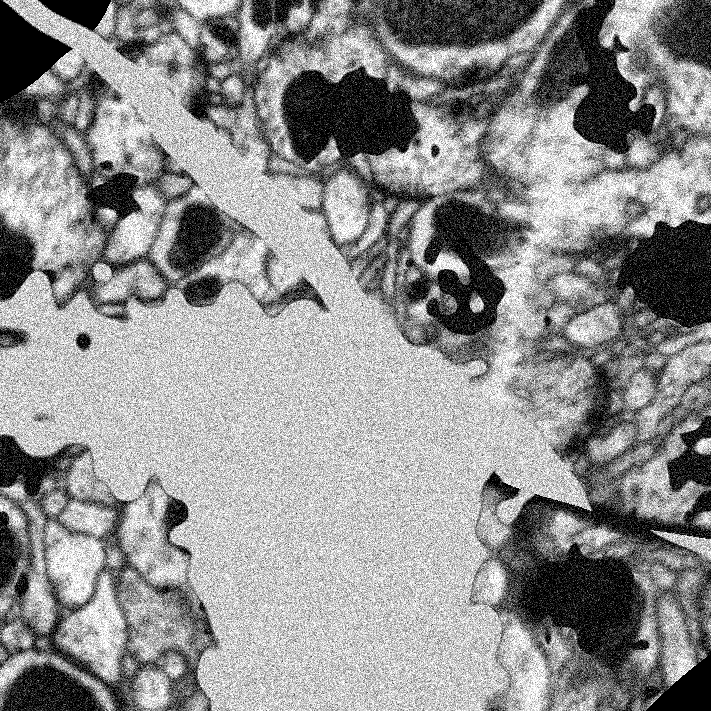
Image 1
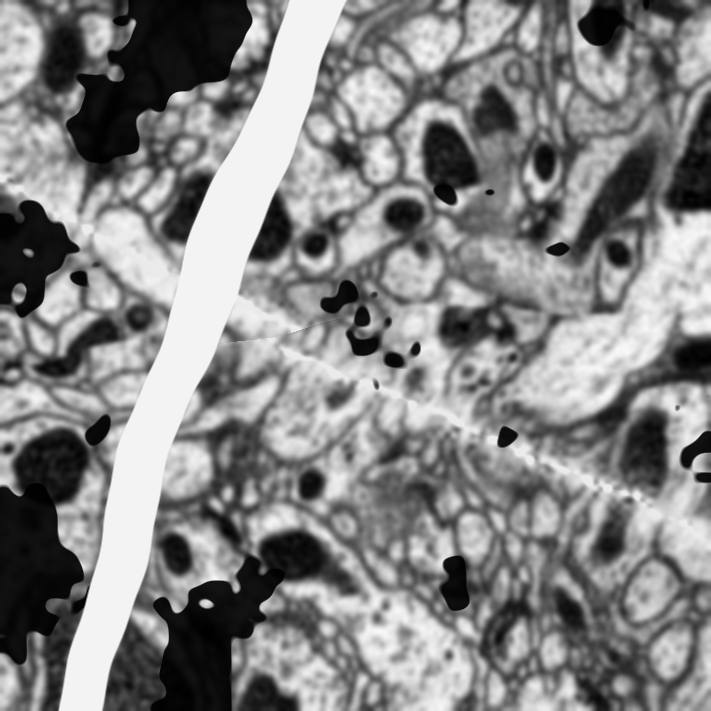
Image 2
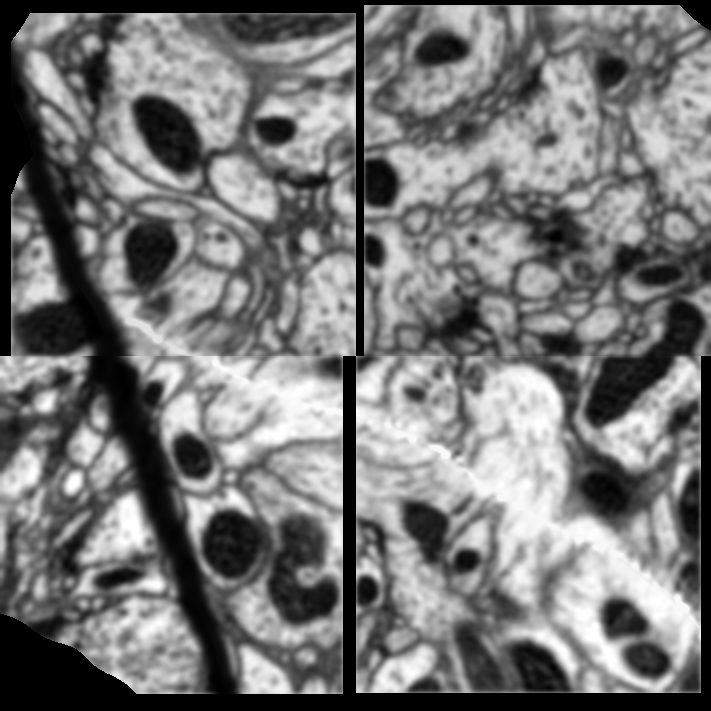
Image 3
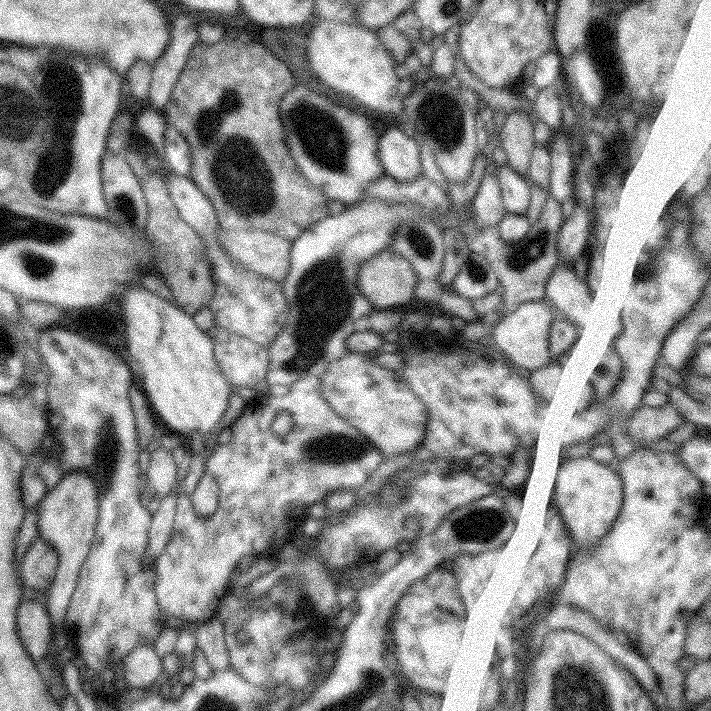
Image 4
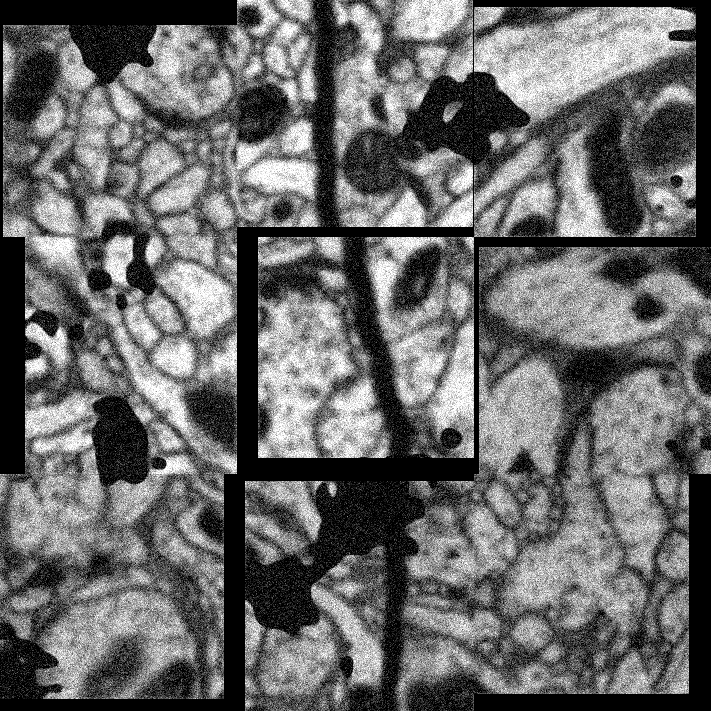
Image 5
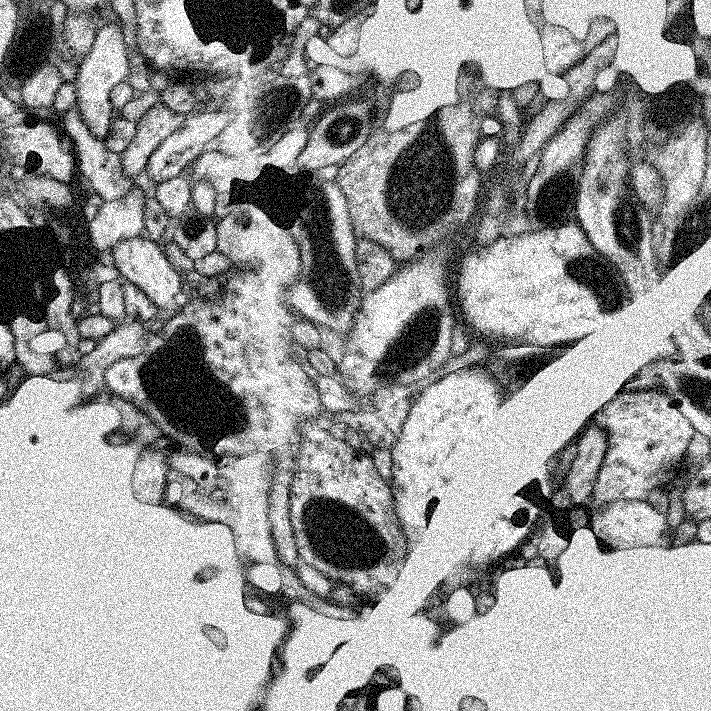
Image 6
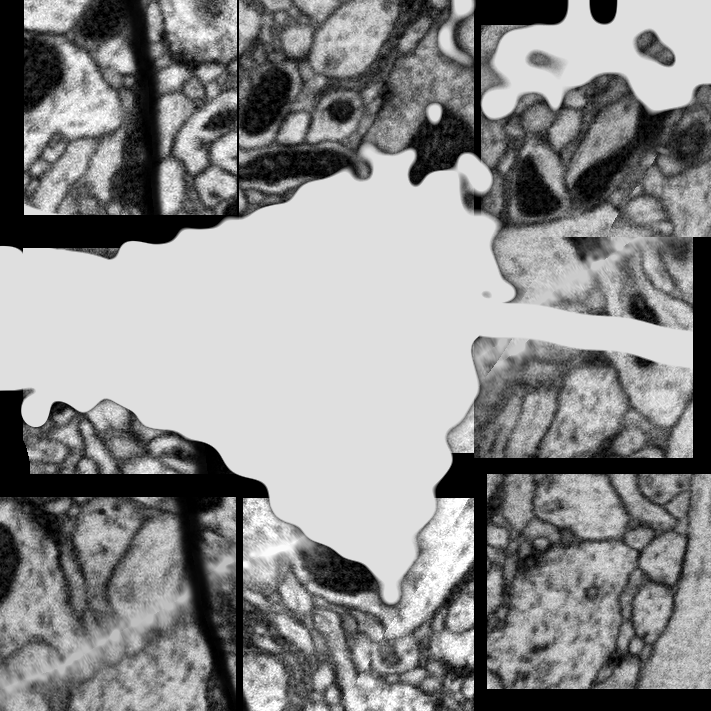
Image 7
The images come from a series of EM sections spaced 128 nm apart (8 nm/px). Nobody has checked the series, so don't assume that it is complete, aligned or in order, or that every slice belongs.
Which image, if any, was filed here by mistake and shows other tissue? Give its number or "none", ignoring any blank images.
none

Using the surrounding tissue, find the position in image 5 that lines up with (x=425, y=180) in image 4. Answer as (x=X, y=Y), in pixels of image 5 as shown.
(x=282, y=151)

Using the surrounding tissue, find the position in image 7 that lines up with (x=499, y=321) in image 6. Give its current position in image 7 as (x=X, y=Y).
(x=508, y=253)

